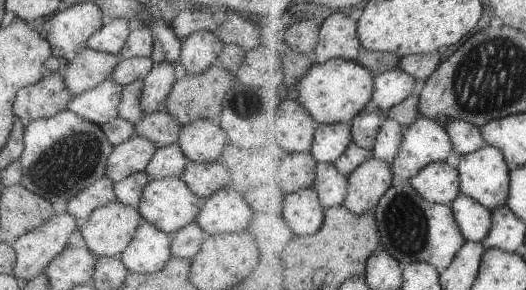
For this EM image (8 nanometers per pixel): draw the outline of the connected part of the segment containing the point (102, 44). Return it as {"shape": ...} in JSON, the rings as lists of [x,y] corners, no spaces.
{"shape":[[[126,17],[113,18],[91,34],[85,46],[95,51],[116,54],[133,26],[133,22]]]}

